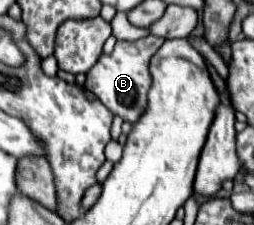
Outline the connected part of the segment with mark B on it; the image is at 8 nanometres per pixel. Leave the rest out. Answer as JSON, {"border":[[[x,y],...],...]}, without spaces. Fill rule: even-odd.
{"border":[[[147,36],[135,42],[117,42],[111,54],[103,54],[97,64],[87,72],[85,88],[93,92],[115,116],[121,116],[127,122],[137,122],[147,108],[147,92],[151,88],[149,60],[163,44],[159,36]]]}

